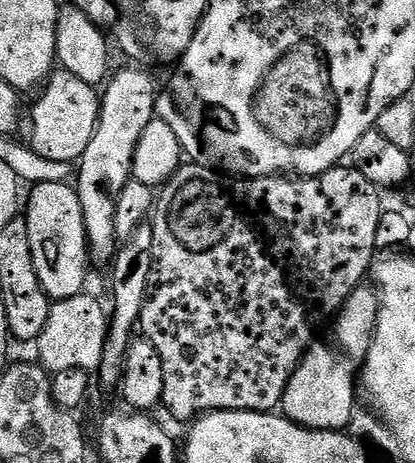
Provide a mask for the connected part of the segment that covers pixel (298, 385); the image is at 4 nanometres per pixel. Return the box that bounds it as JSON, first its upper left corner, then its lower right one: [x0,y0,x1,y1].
[280,286,380,432]

